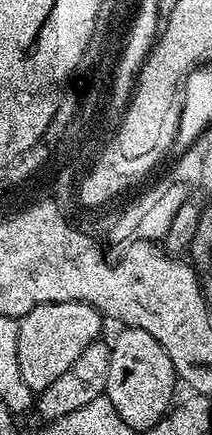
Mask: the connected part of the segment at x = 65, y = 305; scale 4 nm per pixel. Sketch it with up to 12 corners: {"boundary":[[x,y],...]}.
{"boundary":[[45,302],[21,318],[16,356],[34,392],[99,341],[103,315]]}

